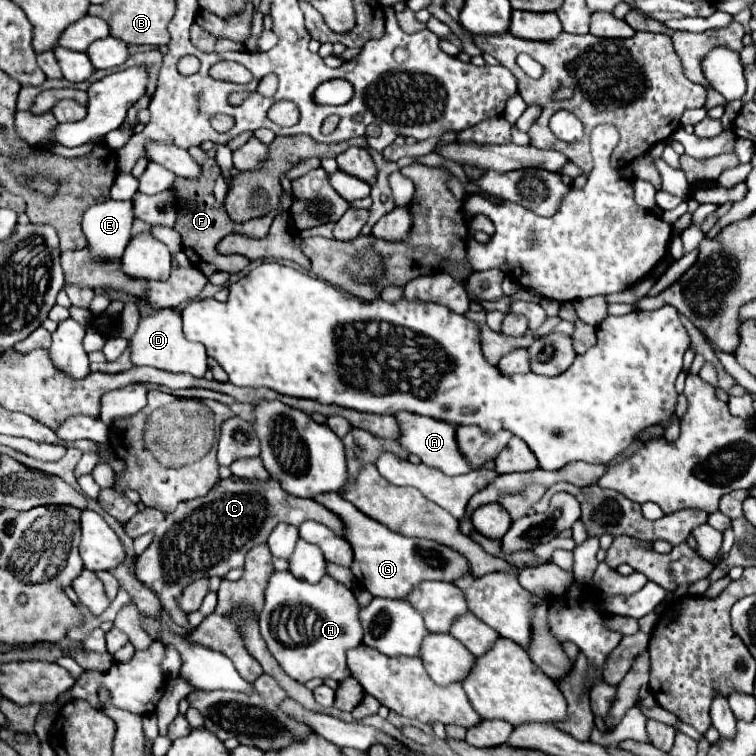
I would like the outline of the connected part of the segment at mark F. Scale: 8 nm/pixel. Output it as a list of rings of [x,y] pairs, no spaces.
[[[198,146],[192,148],[192,158],[202,166],[202,176],[198,180],[188,180],[188,178],[176,178],[174,182],[174,190],[178,192],[178,198],[180,198],[180,216],[178,216],[178,222],[174,226],[176,232],[180,232],[182,236],[182,246],[184,246],[184,252],[186,256],[190,258],[192,266],[196,266],[206,278],[210,278],[212,274],[220,272],[220,270],[226,270],[230,274],[238,274],[242,272],[250,260],[246,256],[222,256],[216,252],[216,244],[228,236],[228,234],[244,234],[244,236],[250,236],[250,238],[264,238],[270,230],[270,224],[274,220],[274,214],[268,214],[264,218],[254,218],[254,220],[248,220],[244,224],[236,224],[228,218],[228,212],[224,210],[224,206],[220,202],[216,202],[212,190],[214,190],[214,184],[216,184],[216,178],[220,176],[220,168],[218,164],[206,154],[202,152]]]

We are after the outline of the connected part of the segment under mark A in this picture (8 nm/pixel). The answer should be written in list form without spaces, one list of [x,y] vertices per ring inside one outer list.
[[[400,412],[396,414],[396,422],[398,422],[398,430],[400,436],[396,438],[398,444],[408,450],[410,454],[416,454],[424,464],[440,468],[444,474],[448,476],[456,476],[456,474],[466,474],[470,472],[470,464],[462,458],[462,454],[456,448],[456,432],[454,426],[428,418],[428,416],[420,416],[420,414],[412,414],[412,412]]]

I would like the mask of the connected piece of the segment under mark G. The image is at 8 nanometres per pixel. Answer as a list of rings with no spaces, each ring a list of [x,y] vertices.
[[[320,494],[314,498],[328,510],[344,520],[344,538],[354,550],[354,562],[350,566],[358,584],[364,586],[372,596],[378,598],[404,598],[424,580],[444,580],[454,582],[470,572],[470,562],[460,552],[424,538],[408,538],[388,530],[384,524],[368,518],[340,494]]]

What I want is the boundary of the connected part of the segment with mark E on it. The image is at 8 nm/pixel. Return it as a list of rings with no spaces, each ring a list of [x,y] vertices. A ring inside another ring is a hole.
[[[108,200],[86,210],[82,230],[94,258],[120,258],[130,240],[132,222],[132,200]]]

